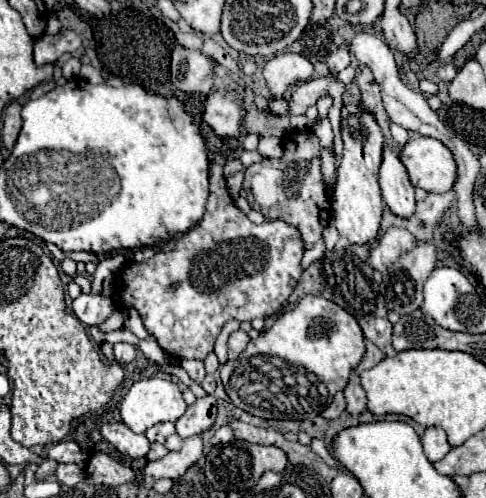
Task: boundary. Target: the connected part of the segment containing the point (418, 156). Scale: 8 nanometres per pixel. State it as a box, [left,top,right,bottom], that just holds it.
[402,136,456,192]

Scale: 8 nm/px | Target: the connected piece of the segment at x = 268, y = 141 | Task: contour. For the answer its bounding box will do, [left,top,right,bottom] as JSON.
[258,136,282,158]

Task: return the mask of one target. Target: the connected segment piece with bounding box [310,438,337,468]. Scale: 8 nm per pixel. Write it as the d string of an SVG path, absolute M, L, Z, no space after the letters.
M316 438L313 439L310 447L315 454L320 456L326 462L326 464L328 464L328 466L331 468L336 467L337 461L329 454L329 452L327 452L328 450L326 448L326 445L322 440Z

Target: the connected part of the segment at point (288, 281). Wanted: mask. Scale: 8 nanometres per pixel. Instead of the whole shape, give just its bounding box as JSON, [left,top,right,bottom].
[116,152,304,360]

